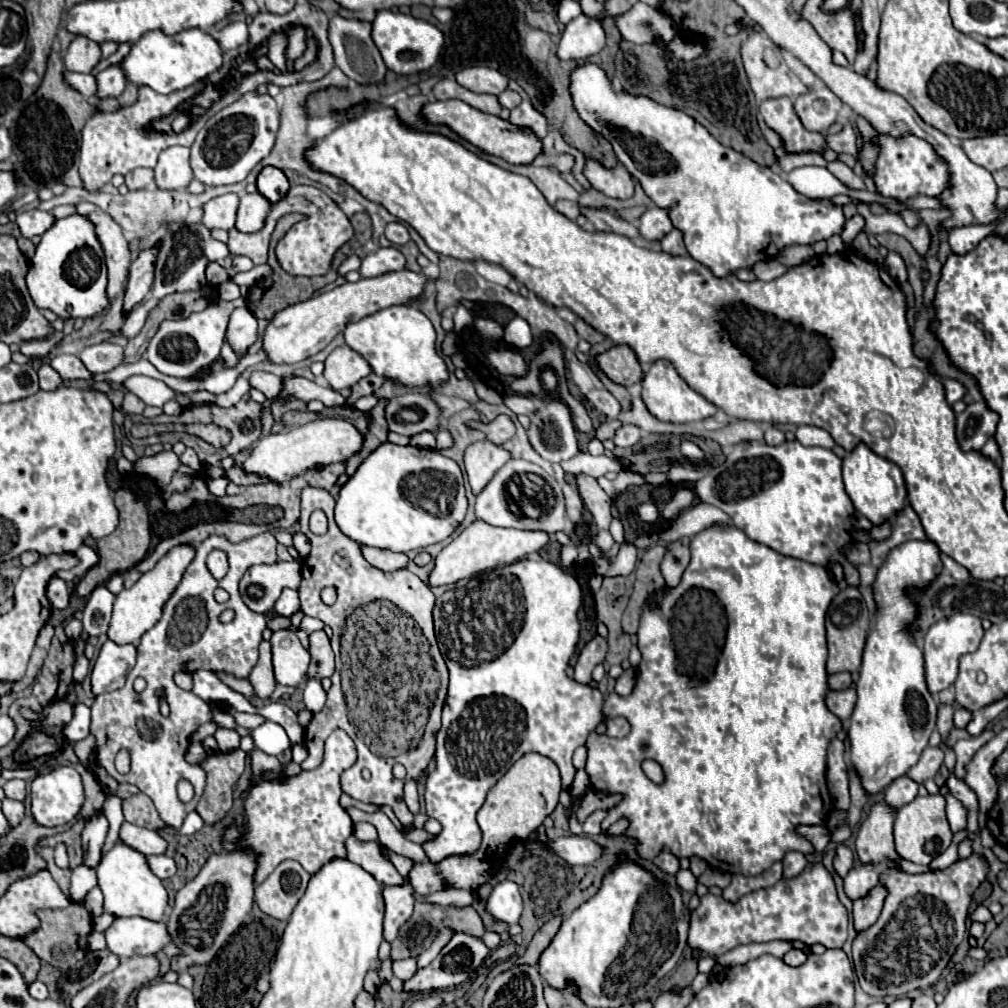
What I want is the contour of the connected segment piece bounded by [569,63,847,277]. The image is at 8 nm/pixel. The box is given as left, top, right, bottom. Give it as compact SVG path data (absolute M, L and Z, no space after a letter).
M579 63L569 73L569 95L577 115L595 133L611 141L617 159L641 183L645 195L669 213L673 227L683 233L689 255L711 269L715 277L751 269L757 261L775 259L775 255L789 245L813 245L831 235L841 235L845 229L847 219L843 207L835 205L831 199L807 199L799 195L781 173L771 167L761 167L749 157L719 143L693 117L645 95L633 95L625 89L617 91L609 75L597 63Z

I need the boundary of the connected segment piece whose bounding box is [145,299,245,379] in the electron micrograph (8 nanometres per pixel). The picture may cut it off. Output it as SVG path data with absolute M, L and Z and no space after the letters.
M217 299L205 311L193 313L193 317L187 317L185 321L163 321L161 329L151 339L145 357L149 359L149 363L157 367L159 373L169 375L169 377L193 379L199 373L207 373L211 365L221 357L221 347L223 347L229 315L235 307L241 307L241 305L245 305L243 299L229 301L229 303Z

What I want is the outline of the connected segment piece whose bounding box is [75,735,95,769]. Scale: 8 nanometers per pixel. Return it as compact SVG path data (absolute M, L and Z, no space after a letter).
M89 735L87 739L75 743L75 753L77 753L77 757L83 761L83 765L87 769L91 769L91 765L87 765L87 757L89 757L89 753L91 753L93 747L95 747L95 737L93 735Z

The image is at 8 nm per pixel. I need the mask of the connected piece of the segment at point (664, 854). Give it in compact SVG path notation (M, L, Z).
M663 849L653 861L655 861L661 869L665 869L667 873L671 873L671 875L675 875L675 873L679 871L679 859L677 859L673 853L669 853L667 849Z

